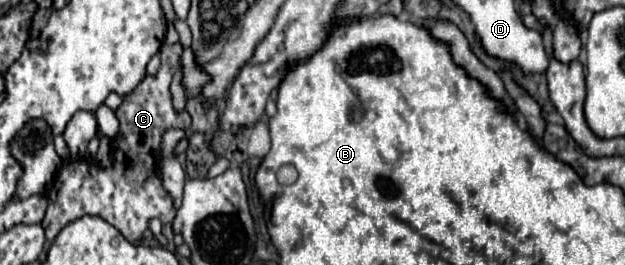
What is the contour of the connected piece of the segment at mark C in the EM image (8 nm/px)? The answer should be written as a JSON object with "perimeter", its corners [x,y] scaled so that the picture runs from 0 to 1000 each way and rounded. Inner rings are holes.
{"perimeter":[[[261,166],[258,174],[258,257],[246,287],[234,283],[213,347],[197,362],[194,400],[184,415],[190,445],[190,513],[181,521],[184,574],[181,611],[171,634],[162,634],[155,611],[133,596],[133,604],[110,604],[101,619],[88,679],[75,702],[72,747],[78,762],[75,808],[66,838],[78,928],[88,891],[104,860],[110,838],[146,808],[162,815],[174,845],[181,845],[210,921],[222,921],[229,875],[238,860],[242,823],[254,823],[261,845],[277,830],[274,815],[274,740],[261,709],[258,672],[251,657],[248,596],[258,596],[258,513],[270,483],[302,483],[306,438],[299,415],[283,423],[274,392],[270,317],[277,279],[286,257],[290,219],[290,166]],[[197,566],[206,566],[206,596]]]}

